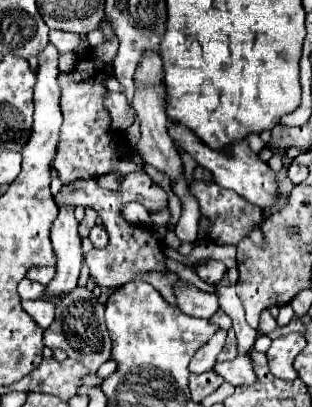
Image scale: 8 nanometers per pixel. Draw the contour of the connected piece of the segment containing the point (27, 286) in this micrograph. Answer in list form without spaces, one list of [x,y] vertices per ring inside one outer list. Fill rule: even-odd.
[[[24,278],[18,284],[18,294],[24,300],[40,300],[42,296],[46,296],[46,288],[42,284],[38,284],[38,282],[32,282],[32,280]]]

